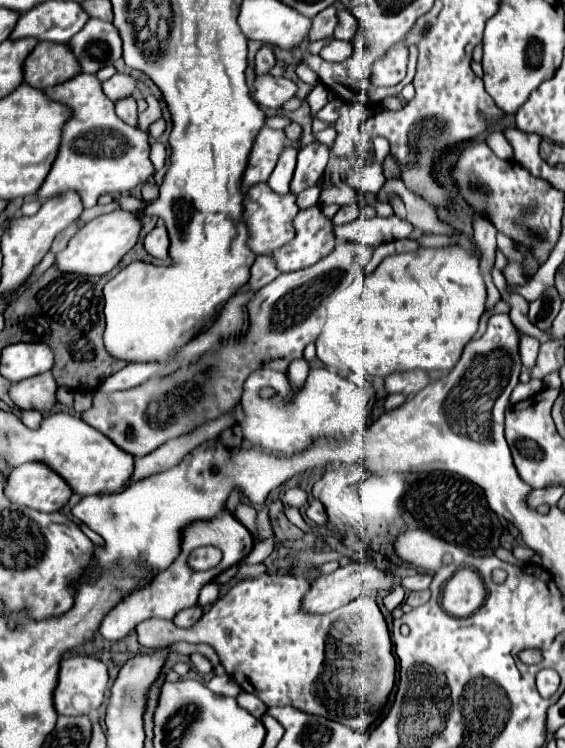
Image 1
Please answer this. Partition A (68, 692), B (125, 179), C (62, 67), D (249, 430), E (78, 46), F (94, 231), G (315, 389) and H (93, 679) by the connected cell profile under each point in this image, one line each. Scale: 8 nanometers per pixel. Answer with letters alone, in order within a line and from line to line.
A H
B
C
D G
E
F

